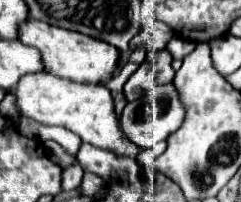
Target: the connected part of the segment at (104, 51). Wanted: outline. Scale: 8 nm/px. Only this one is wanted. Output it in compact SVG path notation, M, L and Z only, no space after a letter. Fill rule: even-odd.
M26 19L20 25L18 35L20 35L18 37L20 43L36 47L40 51L44 69L52 75L66 77L72 81L84 81L84 83L94 83L94 81L106 83L118 71L118 51L100 39L76 33L76 31L60 29L60 27L54 27L36 19Z

